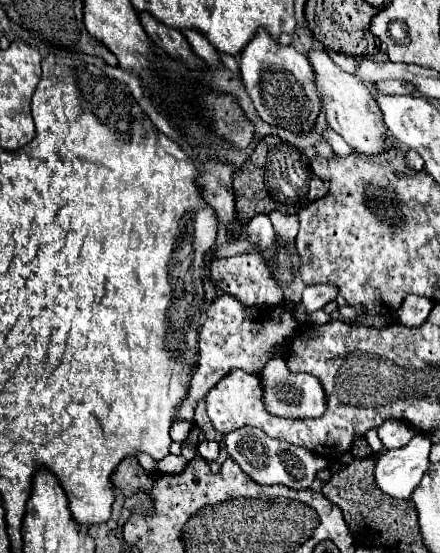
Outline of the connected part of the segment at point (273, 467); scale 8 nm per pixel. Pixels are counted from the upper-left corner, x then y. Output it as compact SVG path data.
M243 426L225 434L225 446L229 456L241 466L241 470L259 484L283 484L295 490L303 490L309 488L315 480L315 474L327 466L327 460L319 454L301 446L293 446L285 440L275 440L263 434L263 430L251 426Z

